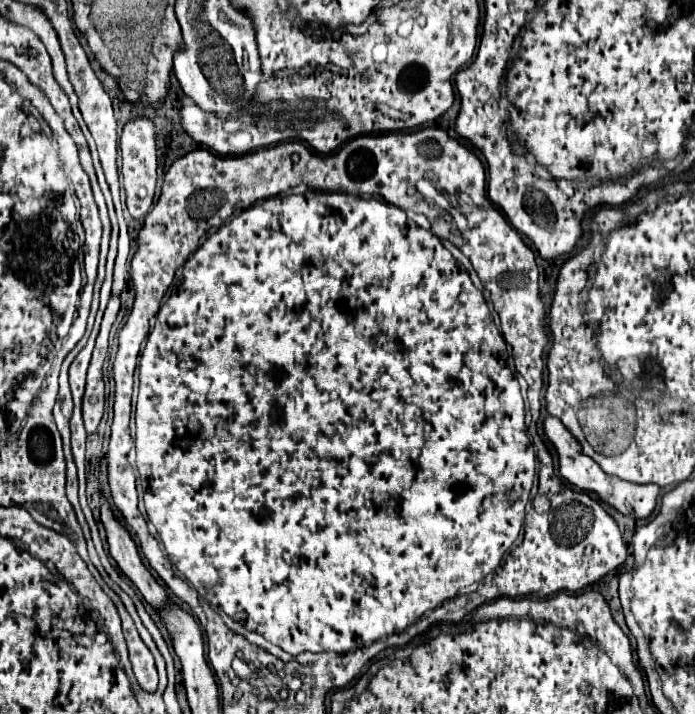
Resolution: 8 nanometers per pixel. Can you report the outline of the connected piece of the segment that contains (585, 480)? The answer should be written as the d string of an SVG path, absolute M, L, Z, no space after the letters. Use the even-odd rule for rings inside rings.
M547 416L543 422L543 430L545 430L547 440L555 446L555 450L559 454L559 472L571 486L575 486L579 490L595 492L601 502L609 504L611 508L615 508L617 512L621 512L625 516L631 516L631 518L649 518L651 516L651 512L657 506L657 498L661 494L661 488L657 484L631 484L631 482L605 474L589 456L583 456L579 452L577 440L571 436L571 432L563 426L563 422L559 418Z

